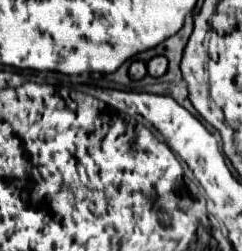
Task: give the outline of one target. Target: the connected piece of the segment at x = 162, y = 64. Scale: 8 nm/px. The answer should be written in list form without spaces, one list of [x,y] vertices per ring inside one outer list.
[[[157,55],[147,61],[147,73],[151,77],[161,77],[161,75],[165,75],[165,71],[167,71],[167,57]]]

